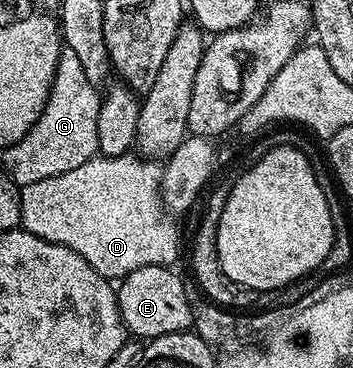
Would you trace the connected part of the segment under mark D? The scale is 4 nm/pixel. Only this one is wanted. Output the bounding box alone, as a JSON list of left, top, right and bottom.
[21,152,178,280]

